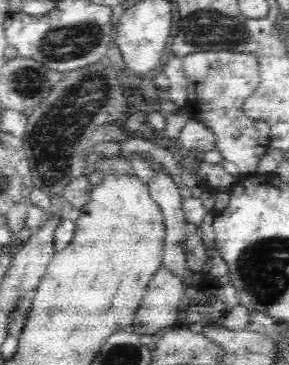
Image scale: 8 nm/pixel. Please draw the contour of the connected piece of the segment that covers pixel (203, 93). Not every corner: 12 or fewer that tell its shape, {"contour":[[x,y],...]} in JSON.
{"contour":[[260,57],[181,58],[185,110],[223,159],[255,173],[272,126],[245,114]]}

